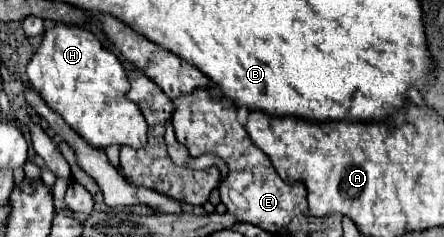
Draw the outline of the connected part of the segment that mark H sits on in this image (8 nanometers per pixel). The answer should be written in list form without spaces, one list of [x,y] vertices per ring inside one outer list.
[[[56,23],[46,29],[42,45],[26,65],[28,85],[48,101],[48,107],[56,111],[88,145],[106,149],[110,145],[140,149],[146,143],[146,121],[134,117],[136,105],[126,99],[130,87],[128,77],[118,57],[106,49],[94,33]]]

